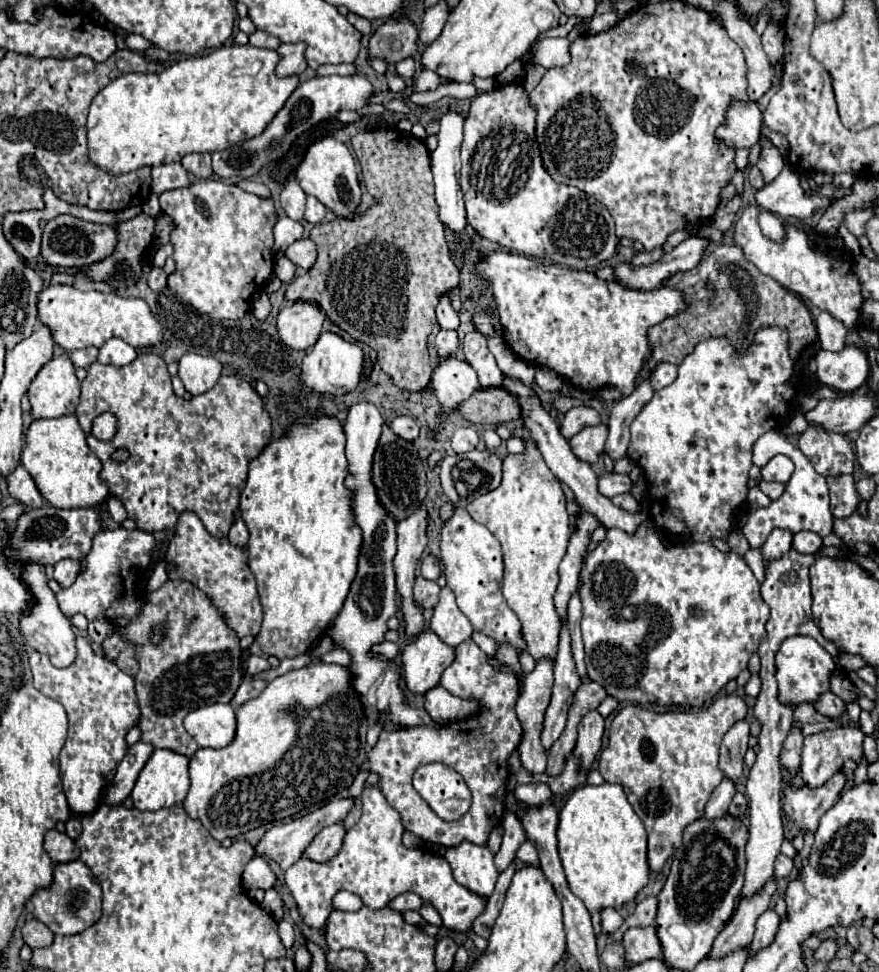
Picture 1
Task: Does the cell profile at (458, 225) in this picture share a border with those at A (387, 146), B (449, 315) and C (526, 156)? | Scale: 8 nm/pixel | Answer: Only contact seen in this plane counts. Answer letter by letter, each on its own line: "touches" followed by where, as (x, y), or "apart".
A: touches (434, 191)
B: apart
C: touches (459, 176)

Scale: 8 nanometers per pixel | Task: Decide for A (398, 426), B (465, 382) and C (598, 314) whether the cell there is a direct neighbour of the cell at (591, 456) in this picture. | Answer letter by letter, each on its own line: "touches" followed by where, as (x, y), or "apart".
A: apart
B: apart
C: apart

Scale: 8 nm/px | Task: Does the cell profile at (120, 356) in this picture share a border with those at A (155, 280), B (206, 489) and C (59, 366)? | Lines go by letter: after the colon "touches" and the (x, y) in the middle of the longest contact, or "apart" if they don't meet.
A: apart
B: touches (116, 365)
C: apart

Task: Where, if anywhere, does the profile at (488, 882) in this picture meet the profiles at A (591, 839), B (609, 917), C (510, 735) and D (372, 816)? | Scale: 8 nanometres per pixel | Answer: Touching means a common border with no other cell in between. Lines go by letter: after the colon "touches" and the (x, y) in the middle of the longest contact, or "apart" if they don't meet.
A: apart
B: apart
C: touches (466, 840)
D: touches (459, 882)

